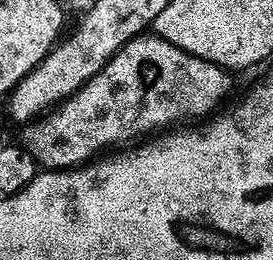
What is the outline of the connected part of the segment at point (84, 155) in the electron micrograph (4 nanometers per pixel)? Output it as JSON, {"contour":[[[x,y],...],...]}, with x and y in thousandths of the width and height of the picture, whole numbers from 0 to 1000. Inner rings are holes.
{"contour":[[[527,127],[487,162],[458,169],[392,238],[385,265],[370,265],[370,281],[326,308],[278,365],[264,365],[212,419],[190,423],[139,481],[117,485],[92,550],[114,600],[143,623],[147,646],[253,658],[315,642],[344,631],[374,600],[363,596],[374,581],[407,588],[418,585],[407,581],[418,565],[462,569],[469,558],[505,554],[538,527],[520,519],[538,519],[549,504],[575,504],[590,488],[626,496],[645,481],[681,477],[670,473],[681,458],[736,458],[773,438],[842,373],[846,346],[861,335],[846,304],[857,304],[850,277],[832,265],[740,231],[729,215],[696,212],[564,127]]]}

